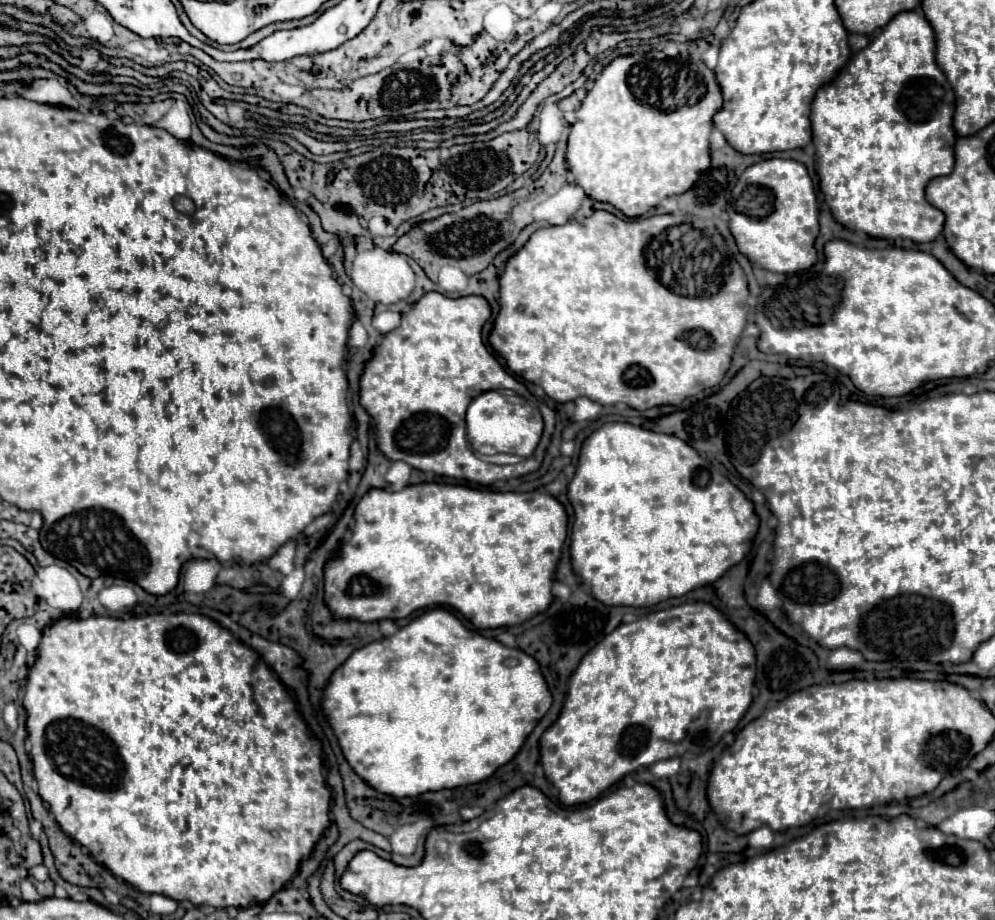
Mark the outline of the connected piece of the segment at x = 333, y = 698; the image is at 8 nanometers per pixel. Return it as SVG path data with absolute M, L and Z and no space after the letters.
M434 608L434 610L420 614L416 620L412 620L410 624L400 628L394 636L382 638L378 642L366 644L360 650L354 650L350 654L350 658L332 672L332 676L324 688L322 710L324 710L324 716L326 716L332 732L338 736L342 754L344 754L346 762L352 766L352 770L370 788L378 790L380 794L404 798L404 796L418 796L418 794L432 792L432 790L476 784L476 782L490 778L502 764L506 764L508 760L512 760L518 754L526 736L534 730L536 722L548 712L550 704L552 704L552 696L548 692L544 676L542 676L538 662L534 658L530 658L526 652L522 652L518 648L508 648L492 638L484 638L476 632L470 632L464 628L464 624L454 614L446 612L444 608Z

